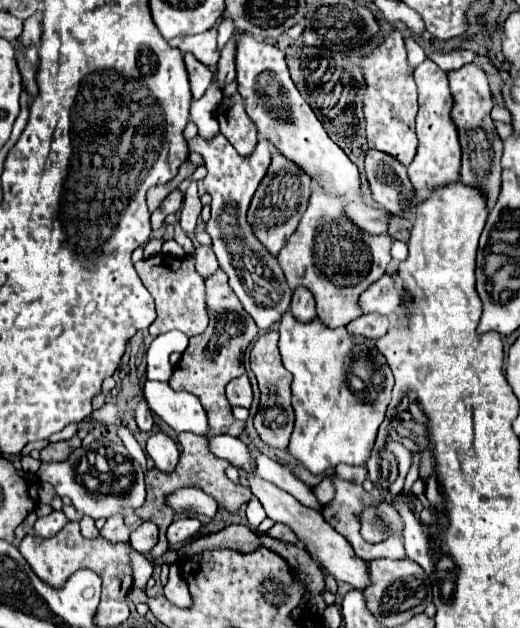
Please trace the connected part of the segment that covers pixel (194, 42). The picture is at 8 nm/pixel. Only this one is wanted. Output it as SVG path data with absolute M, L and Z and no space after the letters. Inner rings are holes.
M212 28L204 34L172 38L172 40L168 40L168 44L182 50L182 52L192 52L202 64L210 66L210 64L216 64L220 58L220 52L216 48L216 34L218 34L216 28Z

